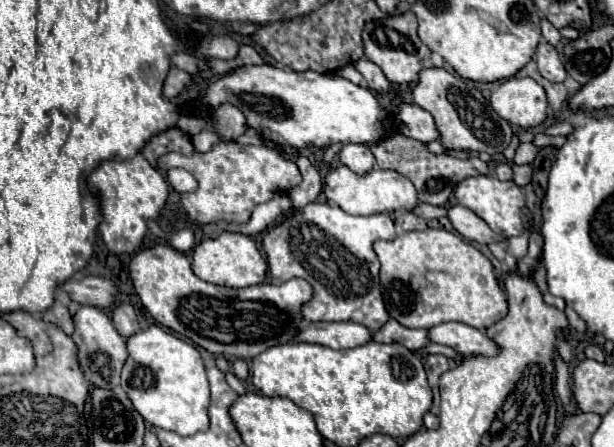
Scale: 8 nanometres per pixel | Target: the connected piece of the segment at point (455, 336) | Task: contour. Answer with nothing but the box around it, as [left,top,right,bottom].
[430,322,500,356]

